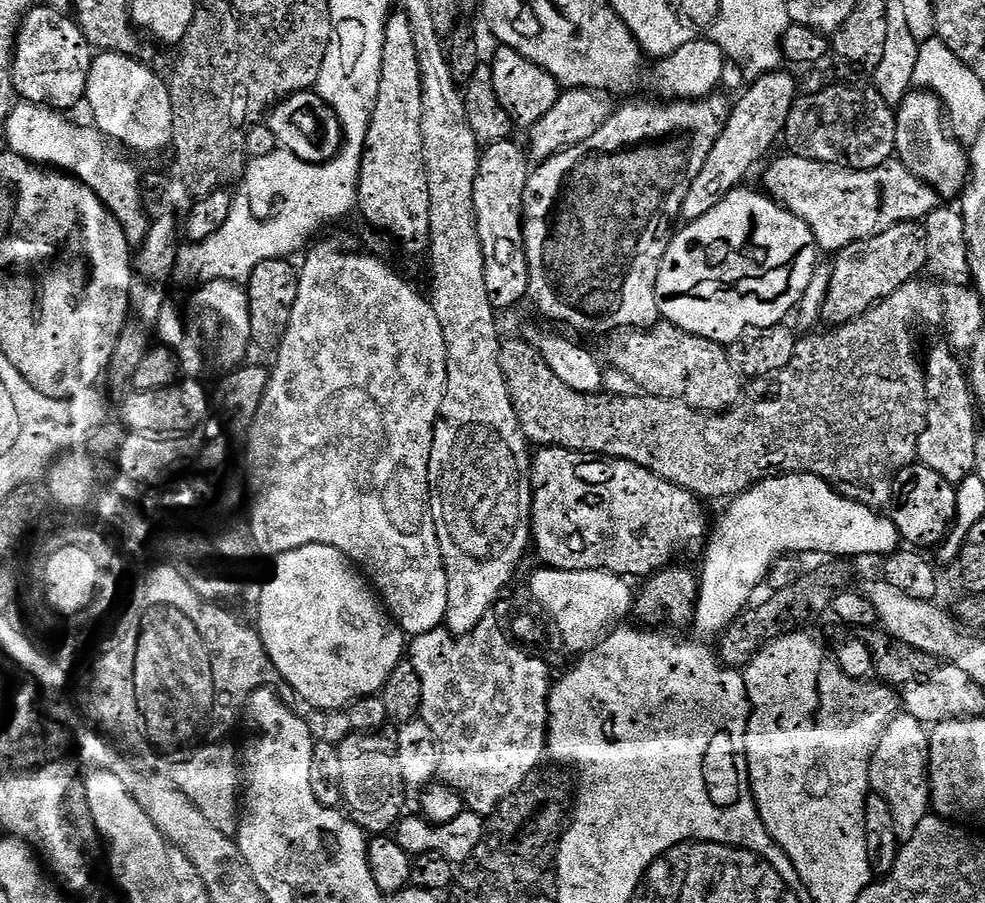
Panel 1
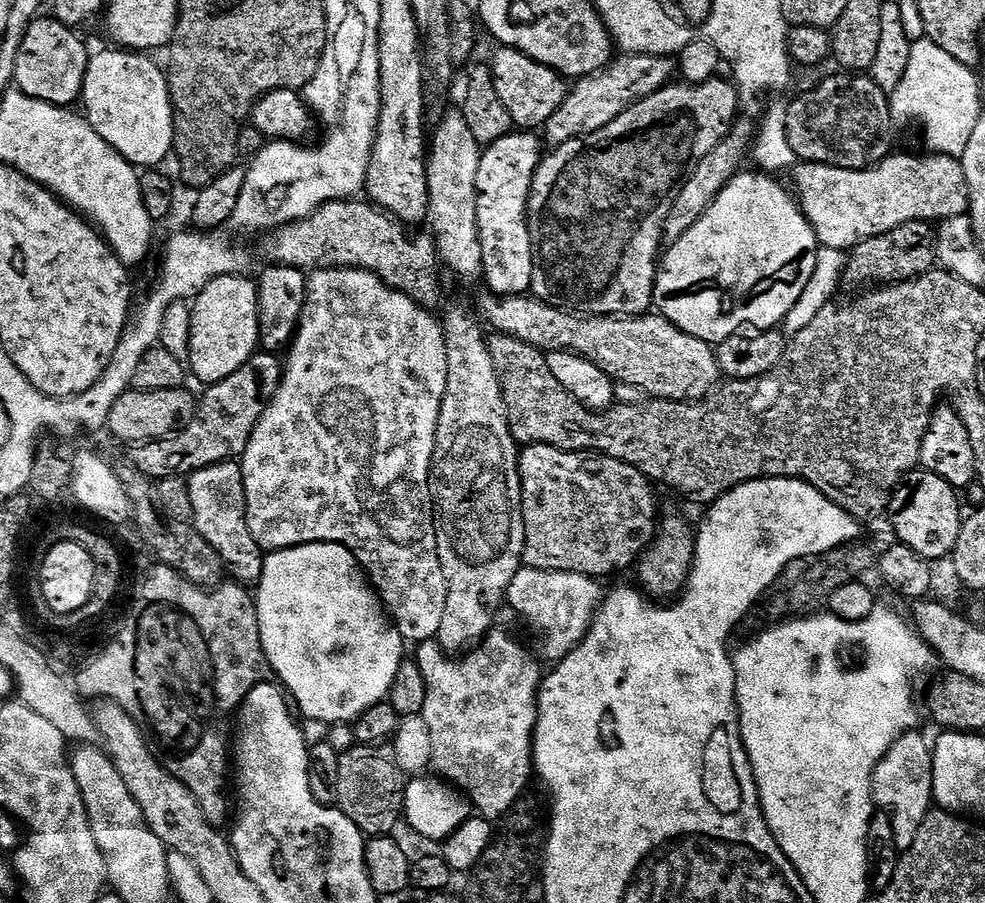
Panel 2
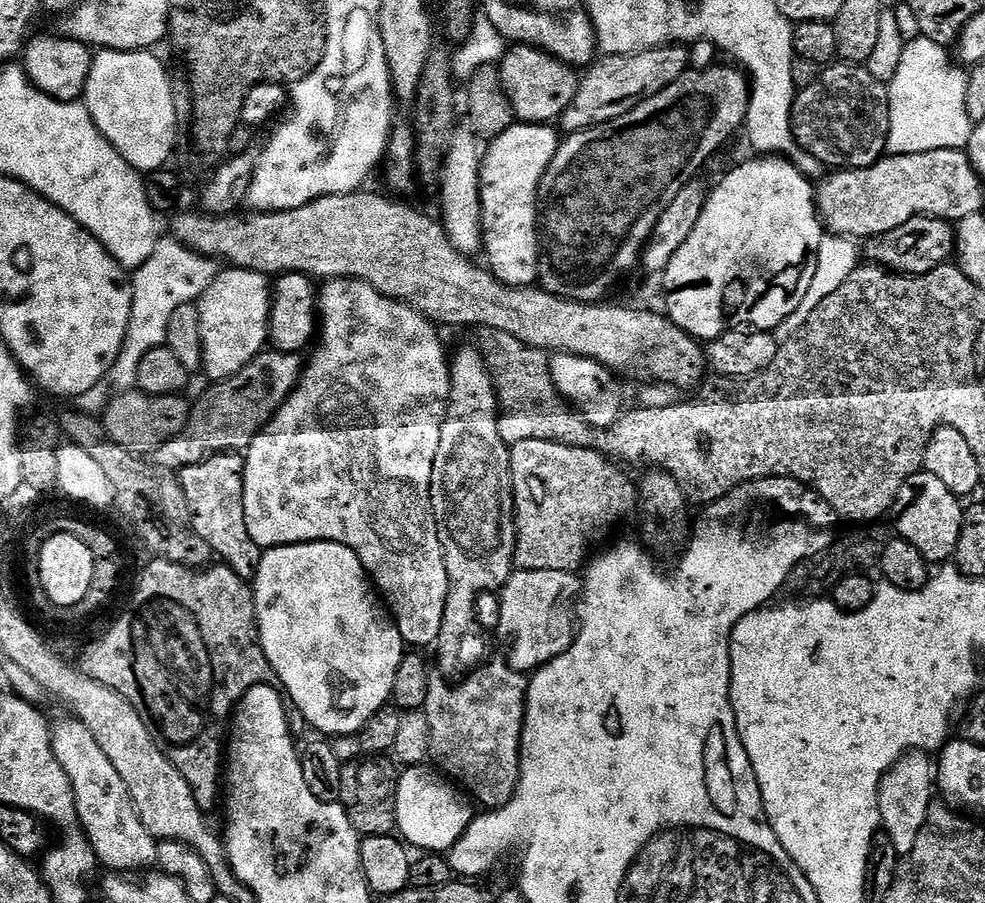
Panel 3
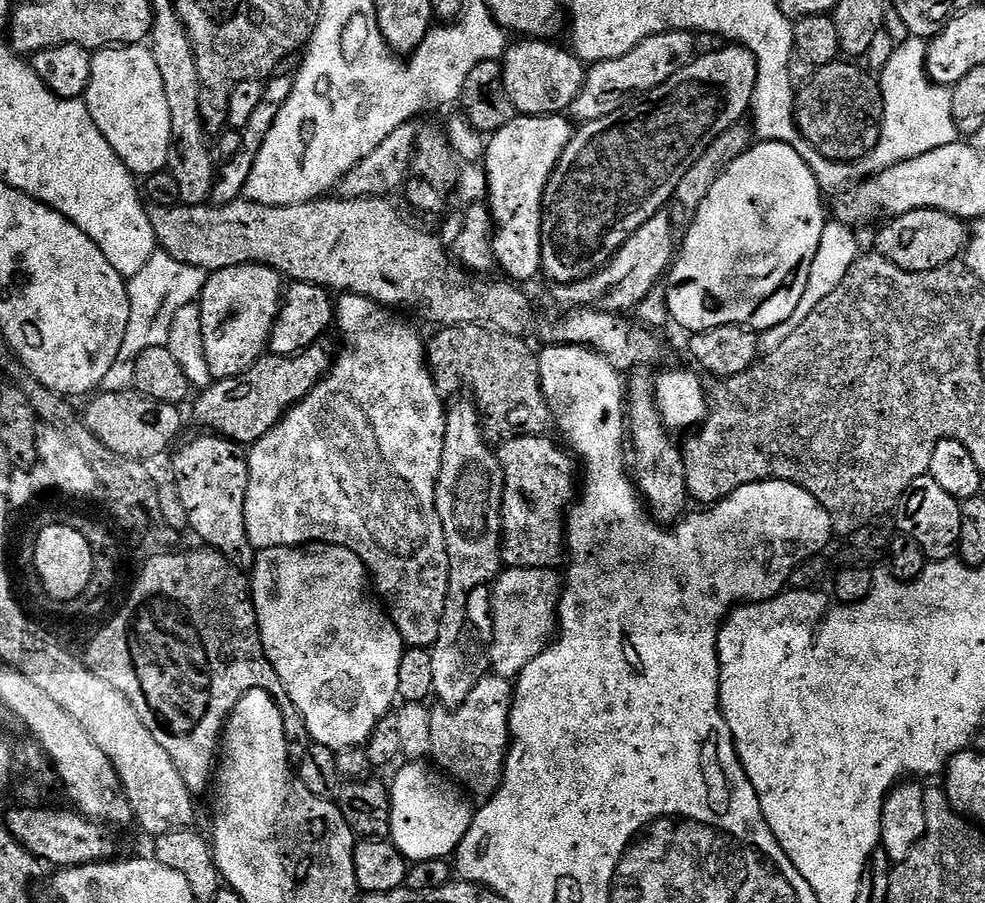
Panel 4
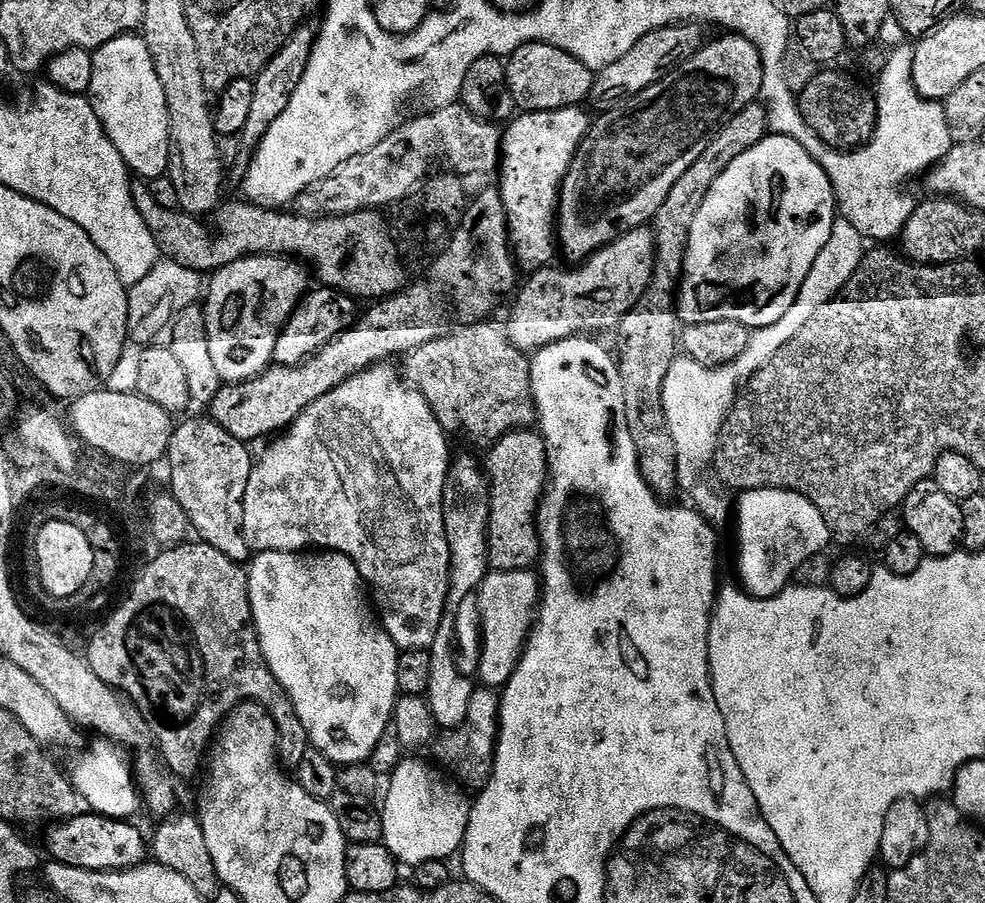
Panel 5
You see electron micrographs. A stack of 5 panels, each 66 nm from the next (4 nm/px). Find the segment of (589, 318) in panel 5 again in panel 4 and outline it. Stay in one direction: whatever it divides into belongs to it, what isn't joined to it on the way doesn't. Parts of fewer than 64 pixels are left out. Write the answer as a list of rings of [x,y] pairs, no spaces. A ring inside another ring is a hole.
[[[667,211],[654,214],[646,226],[638,230],[616,251],[609,264],[597,270],[592,276],[580,280],[577,284],[566,284],[555,289],[556,300],[565,304],[565,309],[592,308],[595,312],[614,312],[628,314],[639,309],[649,294],[657,291],[656,284],[665,279],[666,273],[674,263],[678,252],[678,232],[672,229],[672,220]]]

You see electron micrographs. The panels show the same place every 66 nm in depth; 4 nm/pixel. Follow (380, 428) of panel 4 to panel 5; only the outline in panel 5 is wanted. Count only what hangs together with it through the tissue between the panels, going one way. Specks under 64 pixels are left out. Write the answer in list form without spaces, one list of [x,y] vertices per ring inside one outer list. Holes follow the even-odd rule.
[[[388,362],[376,364],[364,372],[354,374],[354,378],[330,390],[330,394],[322,394],[322,398],[318,398],[314,406],[306,406],[300,417],[283,434],[277,435],[269,443],[273,444],[258,456],[250,474],[250,482],[246,482],[244,537],[253,553],[327,550],[348,556],[358,566],[360,576],[374,597],[374,608],[379,615],[380,623],[384,625],[396,647],[401,651],[431,649],[448,602],[448,575],[452,565],[444,521],[444,487],[450,463],[450,455],[448,456],[450,436],[440,425],[438,418],[434,418],[430,402],[426,402],[426,398],[419,390],[405,383],[401,373],[397,369],[395,372],[392,366]]]

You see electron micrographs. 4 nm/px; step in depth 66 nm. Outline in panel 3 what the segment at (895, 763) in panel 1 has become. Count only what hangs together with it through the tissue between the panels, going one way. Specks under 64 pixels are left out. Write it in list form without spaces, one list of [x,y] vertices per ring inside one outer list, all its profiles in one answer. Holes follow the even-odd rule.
[[[924,752],[906,753],[882,778],[878,794],[880,822],[890,842],[894,842],[897,857],[903,858],[910,854],[910,850],[914,850],[914,842],[918,842],[918,834],[926,822],[926,814],[934,803],[935,784],[933,757]]]

